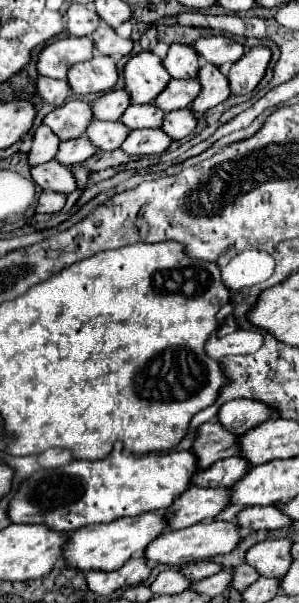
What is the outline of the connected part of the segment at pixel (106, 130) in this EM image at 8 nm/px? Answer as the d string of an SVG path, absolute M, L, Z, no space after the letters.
M93 120L93 122L89 124L89 128L87 128L85 134L87 134L87 138L89 138L95 146L99 146L101 150L115 150L115 148L119 148L119 146L125 142L129 130L127 130L127 126L123 126L123 122L119 122L119 120L115 120L115 122Z

